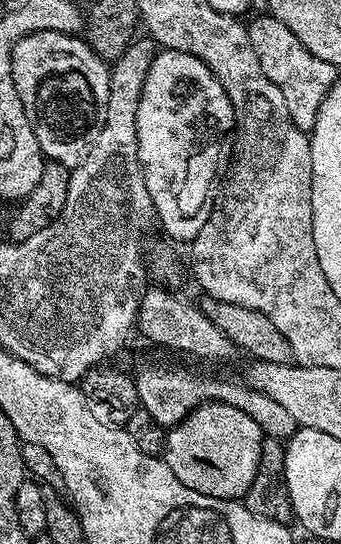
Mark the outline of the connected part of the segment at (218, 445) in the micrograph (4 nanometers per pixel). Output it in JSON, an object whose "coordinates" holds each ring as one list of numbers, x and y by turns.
{"coordinates":[[203,403,166,432,161,458,185,489,205,493,205,497,239,501,259,472,264,438,261,425,249,413,224,403]]}

